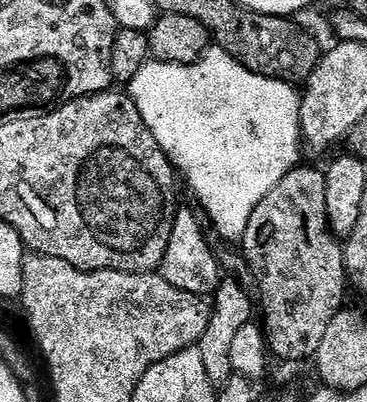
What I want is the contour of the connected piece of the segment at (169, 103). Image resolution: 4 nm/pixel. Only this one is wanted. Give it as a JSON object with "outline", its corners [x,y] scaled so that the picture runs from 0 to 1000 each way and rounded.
{"outline":[[[569,122],[545,154],[526,159],[466,159],[425,152],[395,157],[390,172],[379,172],[379,182],[368,182],[362,199],[349,206],[346,231],[362,244],[362,256],[373,266],[373,281],[392,323],[417,333],[422,351],[433,351],[444,381],[460,393],[460,403],[490,428],[501,453],[504,445],[515,453],[515,465],[537,483],[537,495],[548,502],[550,520],[569,532],[569,545],[580,552],[583,570],[613,595],[657,597],[673,570],[673,550],[684,550],[684,530],[695,530],[706,500],[717,500],[717,490],[728,490],[728,480],[738,480],[738,470],[749,470],[749,460],[760,460],[760,450],[771,450],[771,440],[782,440],[782,430],[812,413],[817,396],[809,393],[817,391],[820,376],[826,378],[820,236],[812,219],[771,197],[730,197],[725,187],[676,177],[659,157],[632,147],[613,127]]]}

